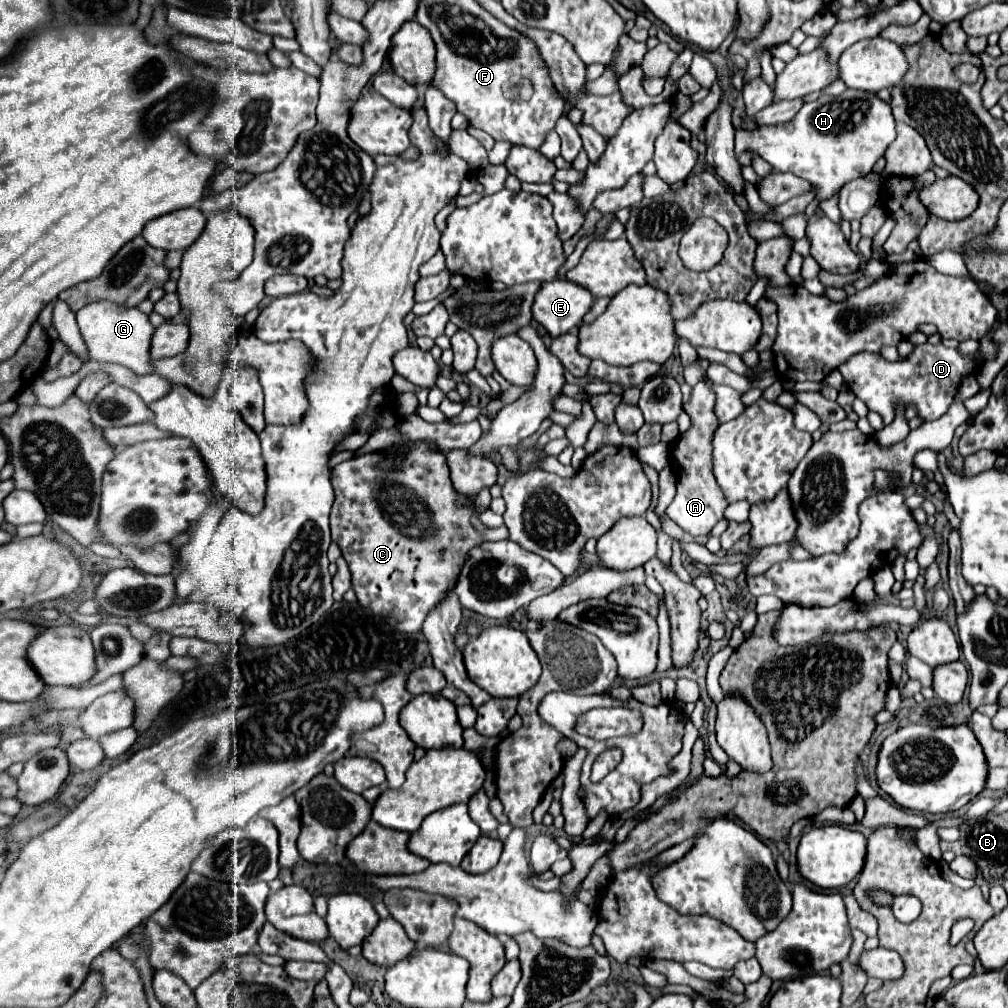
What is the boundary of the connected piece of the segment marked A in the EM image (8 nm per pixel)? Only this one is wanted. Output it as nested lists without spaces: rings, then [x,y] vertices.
[[[700,381],[692,389],[692,401],[684,405],[684,411],[692,419],[692,427],[686,433],[678,435],[678,439],[670,445],[670,465],[676,471],[678,493],[670,503],[670,507],[666,509],[666,515],[692,537],[708,535],[712,527],[724,517],[724,509],[728,505],[724,501],[724,493],[720,493],[720,487],[712,477],[712,443],[710,441],[712,441],[712,433],[718,427],[716,415],[714,415],[714,399],[716,399],[714,393],[704,381]]]

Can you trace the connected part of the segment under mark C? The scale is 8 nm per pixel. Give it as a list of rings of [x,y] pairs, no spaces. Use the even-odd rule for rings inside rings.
[[[416,449],[416,453],[408,451],[400,471],[376,469],[380,459],[382,455],[378,453],[366,453],[342,461],[332,469],[336,493],[330,513],[332,541],[340,545],[342,557],[350,567],[352,589],[356,591],[360,605],[376,615],[394,619],[400,631],[420,631],[428,609],[440,601],[440,593],[444,593],[448,585],[456,585],[456,573],[460,573],[468,549],[480,545],[484,539],[470,525],[472,505],[464,509],[464,499],[456,495],[452,487],[446,457],[440,457],[440,453],[424,453],[424,449]]]

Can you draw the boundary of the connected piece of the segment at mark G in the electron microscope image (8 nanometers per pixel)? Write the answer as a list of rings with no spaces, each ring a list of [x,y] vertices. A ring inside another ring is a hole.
[[[98,301],[80,309],[76,313],[76,319],[78,319],[82,339],[88,347],[88,357],[92,361],[118,363],[132,369],[136,375],[146,375],[152,371],[148,349],[150,349],[150,337],[154,333],[154,327],[150,325],[148,315],[144,315],[138,309],[128,309],[128,307],[112,305],[108,301]]]

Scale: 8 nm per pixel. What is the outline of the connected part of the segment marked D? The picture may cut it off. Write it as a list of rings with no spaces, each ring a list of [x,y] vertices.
[[[926,343],[914,347],[912,357],[900,363],[888,363],[882,355],[858,353],[840,367],[840,373],[844,375],[850,391],[854,391],[854,395],[862,399],[870,411],[876,411],[884,419],[884,425],[888,425],[894,417],[896,403],[914,403],[920,417],[936,419],[948,409],[952,401],[970,399],[978,393],[976,373],[980,371],[980,365],[982,363],[978,359],[978,353],[962,357],[956,349],[948,349],[942,345],[932,347]]]

